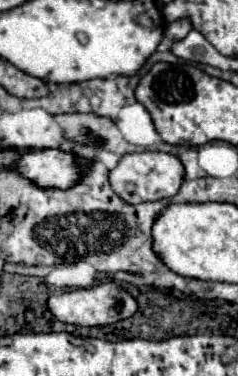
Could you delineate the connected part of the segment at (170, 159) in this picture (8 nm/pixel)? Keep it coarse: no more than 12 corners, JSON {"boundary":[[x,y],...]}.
{"boundary":[[162,151],[122,155],[110,185],[122,201],[176,195],[184,167]]}

